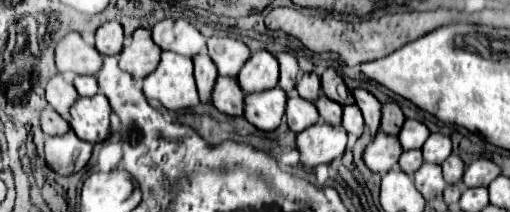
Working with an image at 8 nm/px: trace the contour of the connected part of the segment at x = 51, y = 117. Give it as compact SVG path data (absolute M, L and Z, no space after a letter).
M50 106L42 112L40 122L42 122L42 132L48 136L60 136L70 130L70 124L60 114L56 114Z

